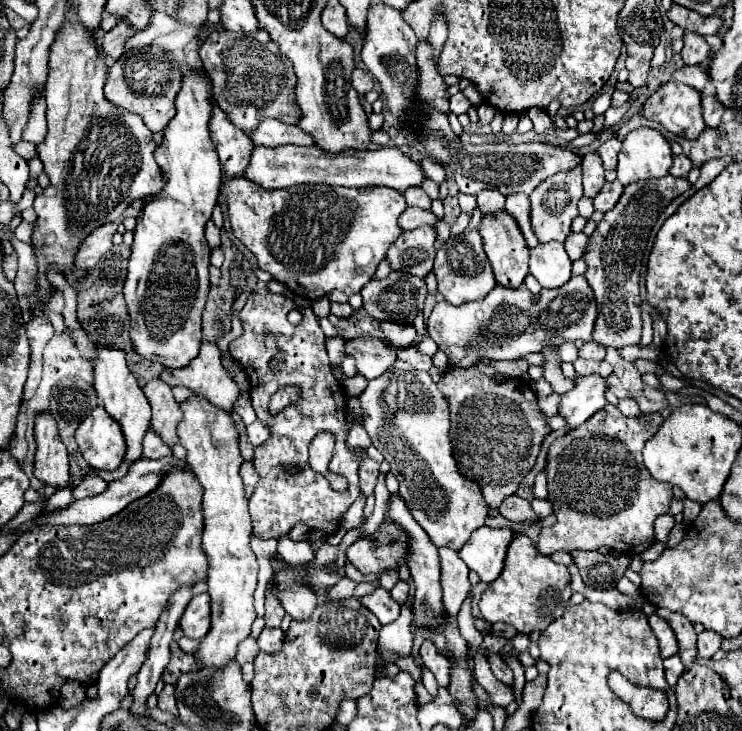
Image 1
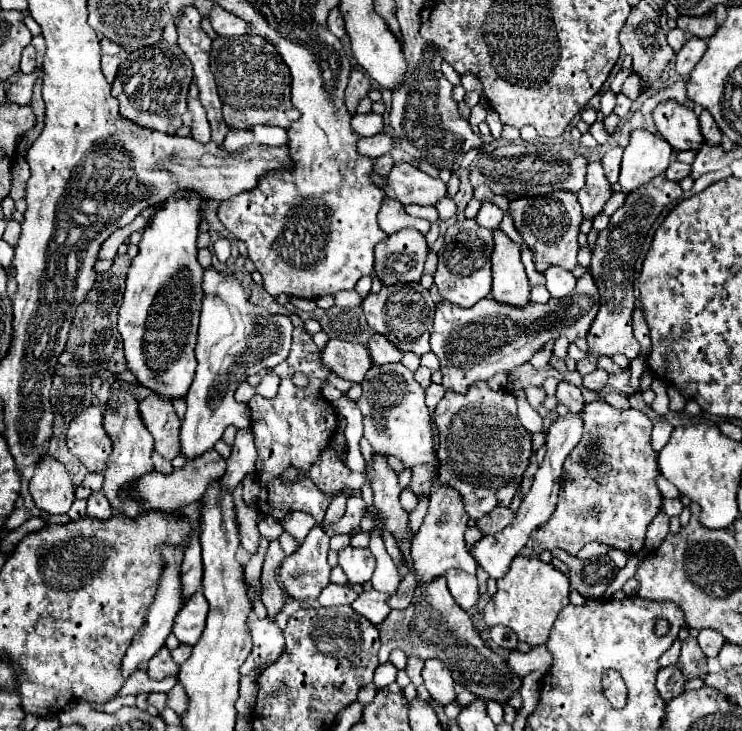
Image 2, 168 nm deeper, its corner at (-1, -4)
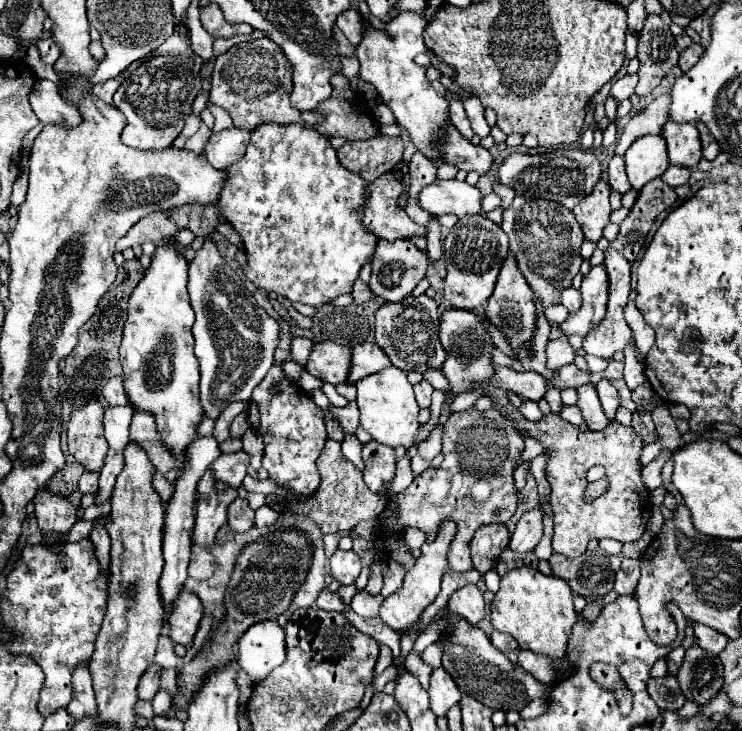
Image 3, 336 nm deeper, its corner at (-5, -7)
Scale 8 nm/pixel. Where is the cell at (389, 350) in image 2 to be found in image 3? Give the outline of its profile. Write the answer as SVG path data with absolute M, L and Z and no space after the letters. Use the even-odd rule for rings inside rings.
M359 343L351 349L351 367L347 375L347 385L355 385L359 379L377 373L383 367L389 367L387 355L375 347L375 343Z

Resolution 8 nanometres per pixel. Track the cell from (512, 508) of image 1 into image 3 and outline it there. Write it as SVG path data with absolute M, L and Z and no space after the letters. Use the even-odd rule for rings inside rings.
M487 525L475 531L475 537L471 541L473 567L479 573L487 573L489 569L493 569L497 557L503 553L507 543L509 543L509 531L505 525Z

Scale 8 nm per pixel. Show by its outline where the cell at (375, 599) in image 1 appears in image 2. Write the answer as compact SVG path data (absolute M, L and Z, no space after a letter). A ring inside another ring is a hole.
M369 590L369 592L361 592L355 600L355 604L351 604L351 608L355 612L359 612L361 616L365 616L367 620L371 620L375 626L379 626L391 612L391 608L387 606L387 594L377 592L377 590Z

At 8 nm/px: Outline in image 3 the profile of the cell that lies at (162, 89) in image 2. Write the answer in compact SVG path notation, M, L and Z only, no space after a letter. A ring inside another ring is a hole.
M175 27L175 33L153 53L137 59L119 77L119 89L113 105L125 115L127 125L121 133L125 145L135 149L167 149L191 115L191 105L201 91L203 59L197 57L189 45L185 27Z

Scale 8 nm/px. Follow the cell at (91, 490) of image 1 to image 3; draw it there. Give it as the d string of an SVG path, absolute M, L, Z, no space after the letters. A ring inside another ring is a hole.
M85 471L83 475L81 475L81 479L79 479L79 491L81 493L97 493L97 489L99 489L99 485L97 485L97 481L99 481L99 473L95 473L95 471Z

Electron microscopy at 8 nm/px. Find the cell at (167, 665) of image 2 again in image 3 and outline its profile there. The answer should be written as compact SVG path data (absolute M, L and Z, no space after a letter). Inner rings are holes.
M153 663L153 665L147 667L147 671L141 675L139 687L137 687L137 695L139 695L139 699L151 701L157 691L159 691L159 665Z

